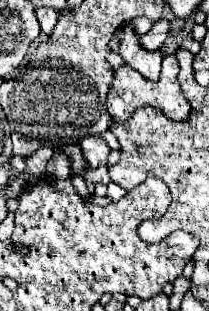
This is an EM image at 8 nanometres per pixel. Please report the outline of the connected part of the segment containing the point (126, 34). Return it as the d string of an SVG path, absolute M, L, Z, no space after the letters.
M122 25L110 39L112 51L118 51L122 59L142 73L146 79L158 79L162 53L160 51L146 51L140 43L140 35L134 31L132 25Z

